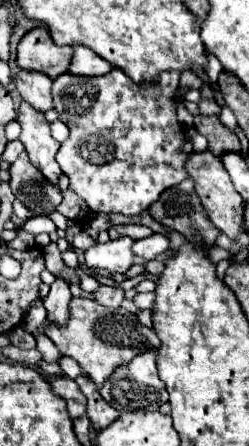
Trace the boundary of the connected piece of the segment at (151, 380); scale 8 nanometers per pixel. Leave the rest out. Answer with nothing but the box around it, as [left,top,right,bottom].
[100,352,168,412]

